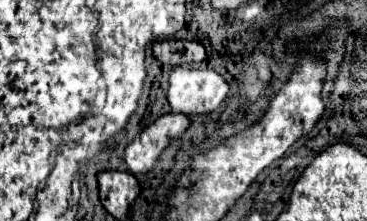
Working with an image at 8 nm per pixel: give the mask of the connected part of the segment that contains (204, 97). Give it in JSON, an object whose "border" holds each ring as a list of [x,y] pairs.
{"border":[[[175,67],[169,77],[169,105],[175,113],[199,115],[215,111],[227,97],[229,83],[211,69]]]}

